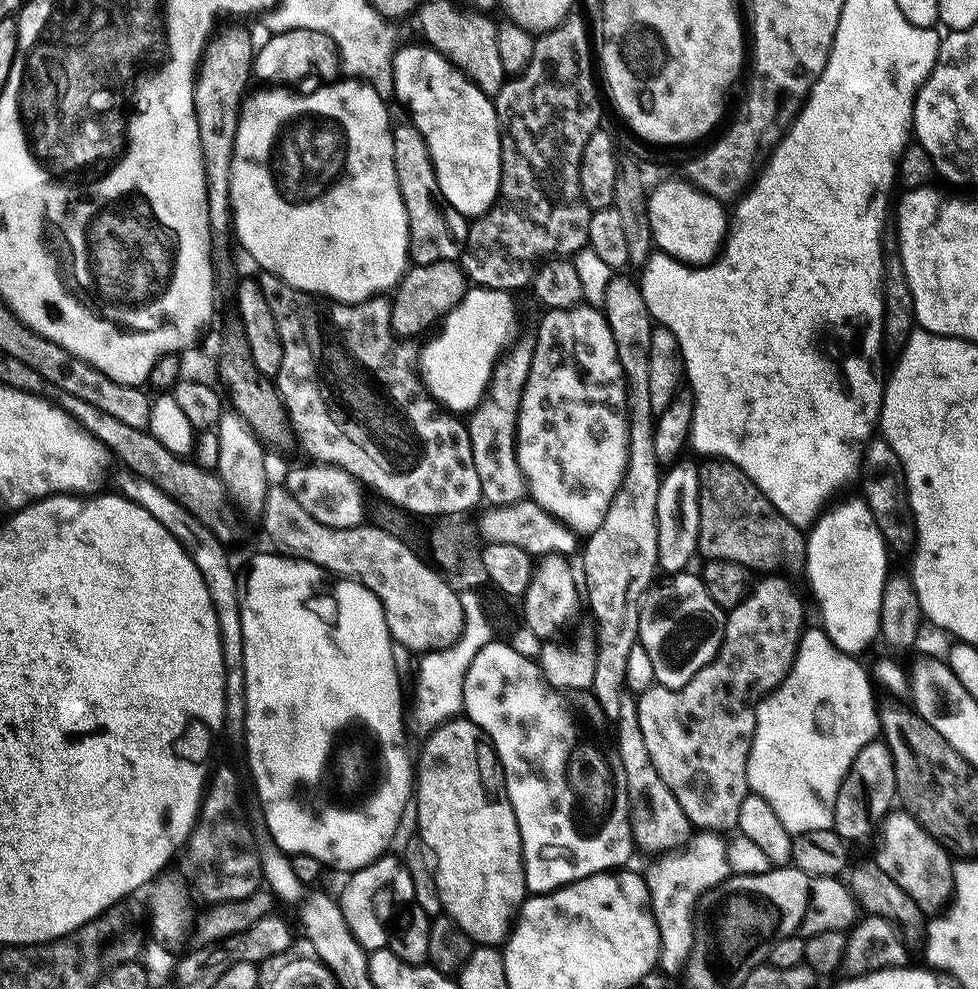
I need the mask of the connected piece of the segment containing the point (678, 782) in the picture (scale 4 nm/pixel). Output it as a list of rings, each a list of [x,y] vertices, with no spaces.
[[[764,574],[756,585],[751,585],[740,604],[727,613],[718,654],[706,666],[702,666],[702,670],[698,670],[698,674],[694,674],[686,686],[653,686],[639,693],[636,701],[638,726],[642,726],[642,738],[646,738],[650,762],[654,762],[654,770],[658,770],[662,782],[670,786],[670,794],[678,798],[678,806],[682,806],[686,818],[697,829],[721,834],[727,833],[727,828],[735,829],[742,798],[750,795],[748,755],[756,729],[756,707],[788,676],[800,637],[806,631],[804,604],[784,576],[787,575]]]

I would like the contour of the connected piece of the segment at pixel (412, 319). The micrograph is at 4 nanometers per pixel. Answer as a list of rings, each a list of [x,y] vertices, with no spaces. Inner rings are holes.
[[[443,260],[442,262],[417,264],[409,267],[397,285],[390,302],[388,321],[391,324],[393,335],[397,339],[410,340],[413,339],[412,336],[422,333],[428,326],[433,327],[461,300],[467,288],[468,282],[463,269],[455,261]]]

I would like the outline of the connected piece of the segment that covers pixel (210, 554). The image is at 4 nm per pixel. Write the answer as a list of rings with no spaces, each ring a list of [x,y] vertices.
[[[129,470],[122,471],[120,476],[119,495],[128,500],[133,500],[138,506],[142,506],[184,548],[191,551],[194,566],[198,566],[198,574],[202,574],[202,582],[206,582],[206,590],[210,590],[210,602],[214,602],[214,614],[218,618],[220,637],[222,638],[222,654],[224,655],[224,677],[226,678],[226,706],[224,707],[224,719],[227,731],[241,733],[244,729],[244,715],[246,714],[246,694],[244,693],[244,639],[242,638],[242,618],[240,617],[240,593],[238,576],[232,573],[232,564],[228,561],[229,549],[219,540],[209,528],[190,510],[186,510],[170,494],[166,494],[154,484],[142,476],[137,476]]]

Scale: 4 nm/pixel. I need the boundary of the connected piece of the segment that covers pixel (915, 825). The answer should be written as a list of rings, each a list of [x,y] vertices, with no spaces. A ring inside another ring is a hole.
[[[893,810],[884,817],[878,828],[880,845],[876,848],[874,859],[925,914],[936,914],[949,903],[952,897],[952,866],[953,857],[949,849],[935,840],[929,832],[912,817],[909,812],[903,810]]]

